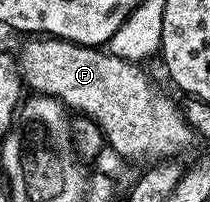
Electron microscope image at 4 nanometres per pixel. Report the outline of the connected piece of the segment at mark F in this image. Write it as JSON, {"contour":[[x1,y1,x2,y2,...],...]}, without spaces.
{"contour":[[40,36,27,39,17,52,17,64,26,86,36,94,58,97,68,110,80,109,80,114,88,115,102,130,106,144,119,157,127,161,147,161,146,163,166,162,178,158,182,149,191,145,193,130,183,116,183,110,174,105,157,86,151,77,131,59,114,51,75,45,73,42,59,40,57,37]]}

